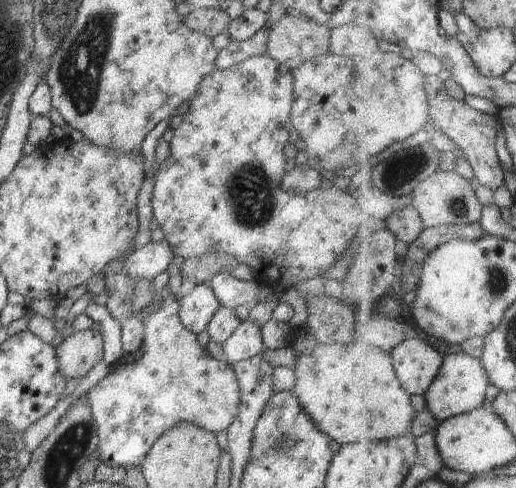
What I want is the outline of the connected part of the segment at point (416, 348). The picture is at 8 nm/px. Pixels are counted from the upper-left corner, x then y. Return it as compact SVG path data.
M418 336L408 338L393 351L402 385L406 385L406 389L410 389L410 393L414 395L425 396L441 375L442 366L445 364L442 353L428 342Z

